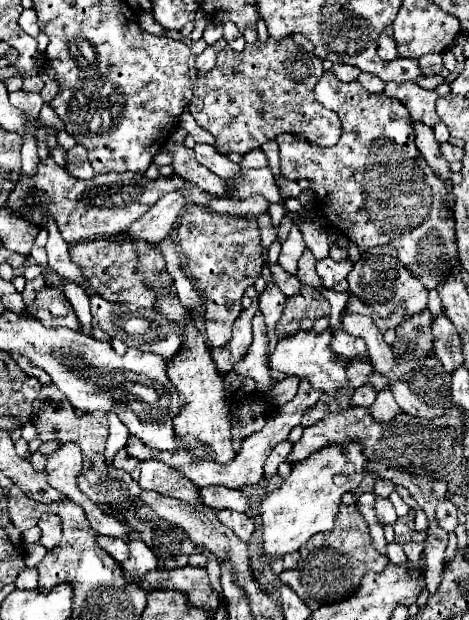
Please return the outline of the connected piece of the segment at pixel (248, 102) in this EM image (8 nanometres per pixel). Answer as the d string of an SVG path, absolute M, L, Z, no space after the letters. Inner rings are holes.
M292 38L246 44L244 52L232 52L228 48L218 54L214 70L198 76L188 110L198 126L216 138L214 148L222 154L246 154L282 132L330 148L338 144L342 124L336 112L320 106L314 98L314 86L322 74L322 60L304 52Z

